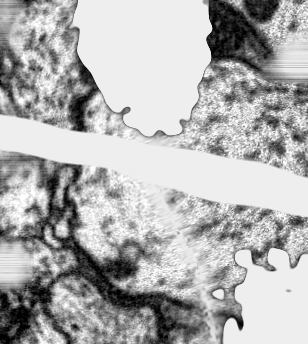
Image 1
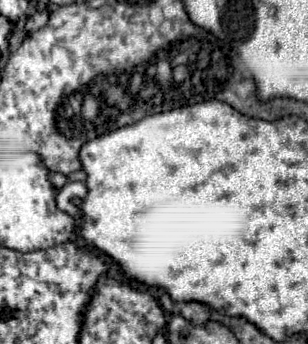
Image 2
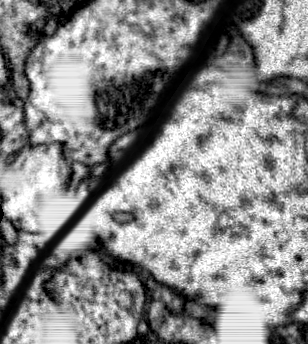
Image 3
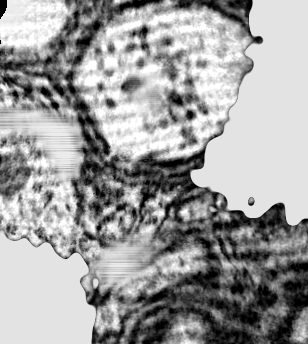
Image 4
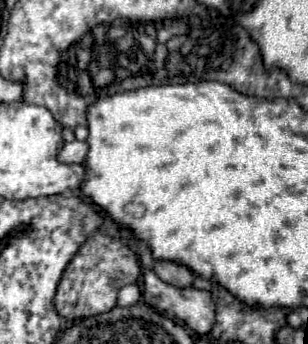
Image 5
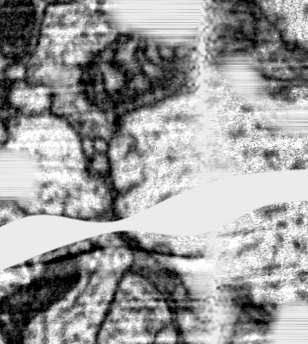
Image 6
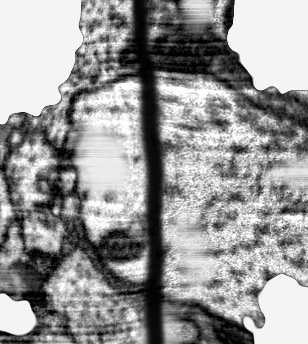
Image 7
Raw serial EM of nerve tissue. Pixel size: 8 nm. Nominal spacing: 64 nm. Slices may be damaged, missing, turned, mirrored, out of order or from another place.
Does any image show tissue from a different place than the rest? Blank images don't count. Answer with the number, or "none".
4

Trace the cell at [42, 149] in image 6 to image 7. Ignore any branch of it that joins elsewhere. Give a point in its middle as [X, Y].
[33, 169]

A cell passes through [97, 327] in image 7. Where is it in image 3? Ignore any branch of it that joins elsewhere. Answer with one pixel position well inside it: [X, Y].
[103, 319]

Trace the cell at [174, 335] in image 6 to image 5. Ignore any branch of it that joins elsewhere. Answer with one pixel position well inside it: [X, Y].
[130, 294]

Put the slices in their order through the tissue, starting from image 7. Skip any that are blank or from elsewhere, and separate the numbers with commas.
7, 1, 3, 2, 5, 6

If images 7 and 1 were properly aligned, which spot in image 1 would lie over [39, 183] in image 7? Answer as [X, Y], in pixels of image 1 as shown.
[25, 218]

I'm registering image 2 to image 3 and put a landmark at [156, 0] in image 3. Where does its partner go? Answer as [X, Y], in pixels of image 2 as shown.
[103, 13]

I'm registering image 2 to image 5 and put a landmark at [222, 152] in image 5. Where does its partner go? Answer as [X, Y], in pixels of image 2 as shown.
[230, 177]

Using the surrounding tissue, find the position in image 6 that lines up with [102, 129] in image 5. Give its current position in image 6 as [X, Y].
[119, 143]

